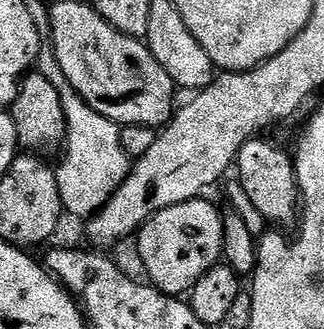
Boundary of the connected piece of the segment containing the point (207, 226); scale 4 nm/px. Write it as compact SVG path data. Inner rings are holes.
M207 197L161 209L137 232L139 259L147 270L150 286L167 295L183 297L223 257L223 216Z

